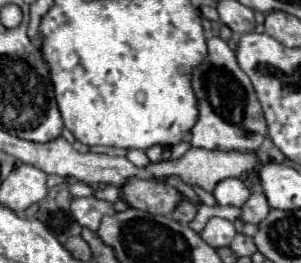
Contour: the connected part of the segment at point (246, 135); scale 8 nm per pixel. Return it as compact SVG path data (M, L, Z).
M221 37L207 41L209 55L193 71L193 89L199 99L199 119L191 129L191 145L209 151L257 151L267 137L267 123L263 119L261 103L247 75L241 71L235 53Z

